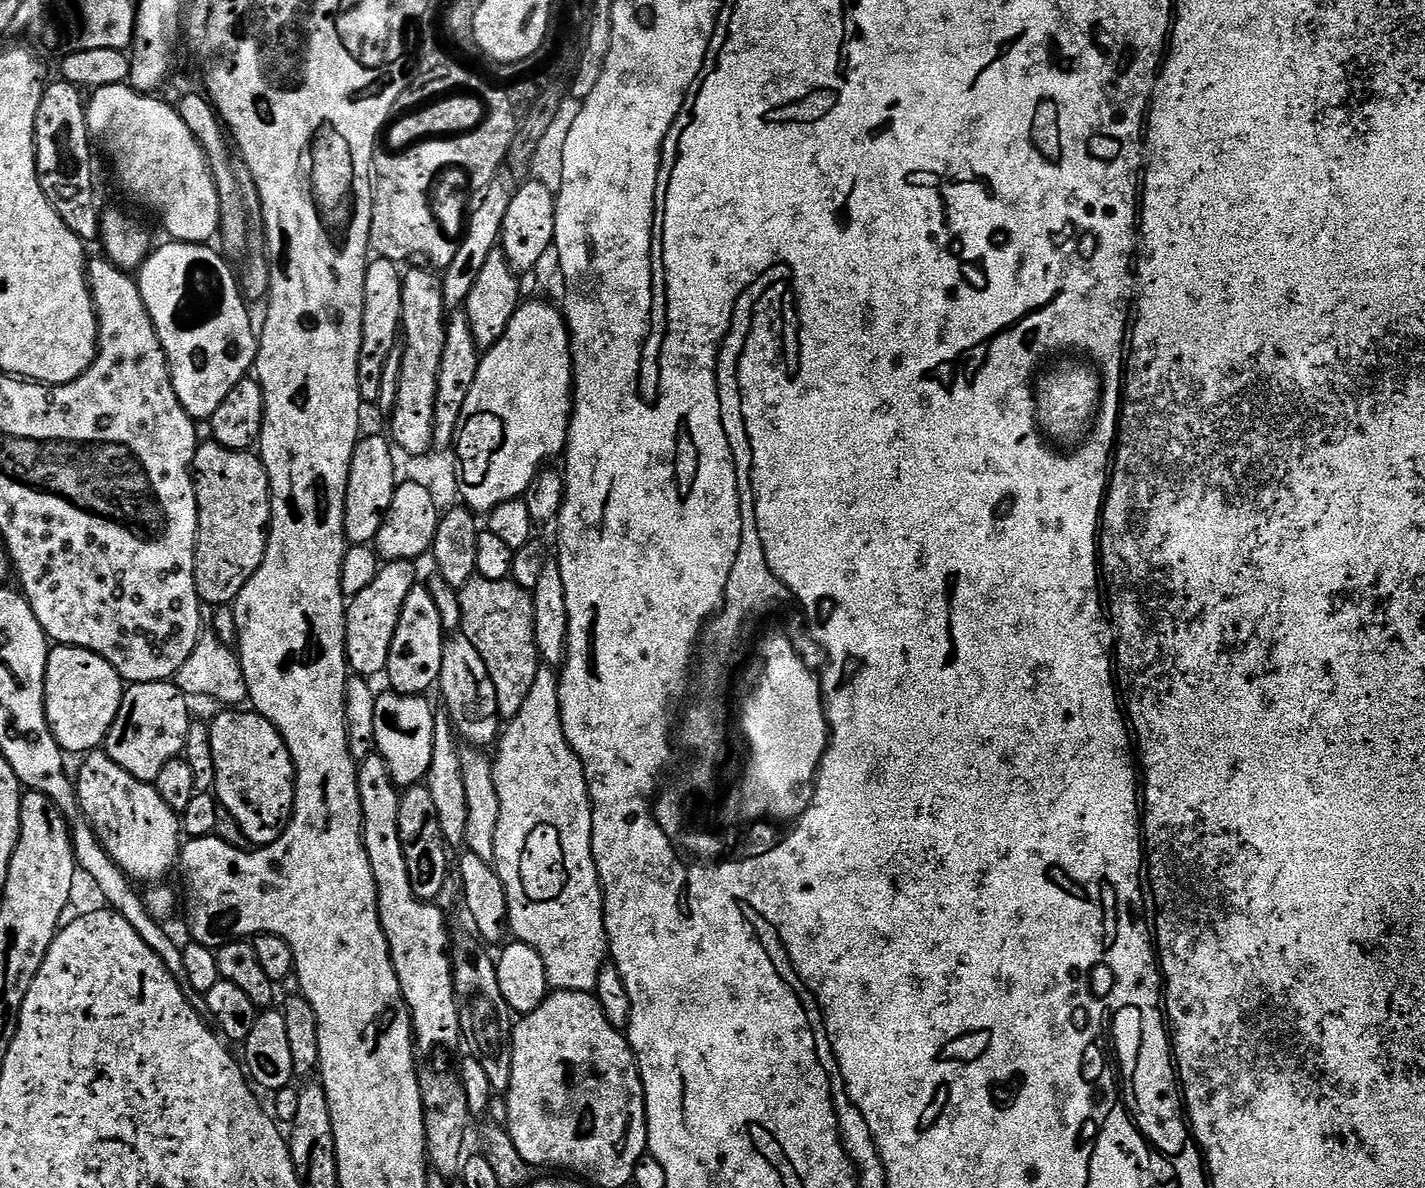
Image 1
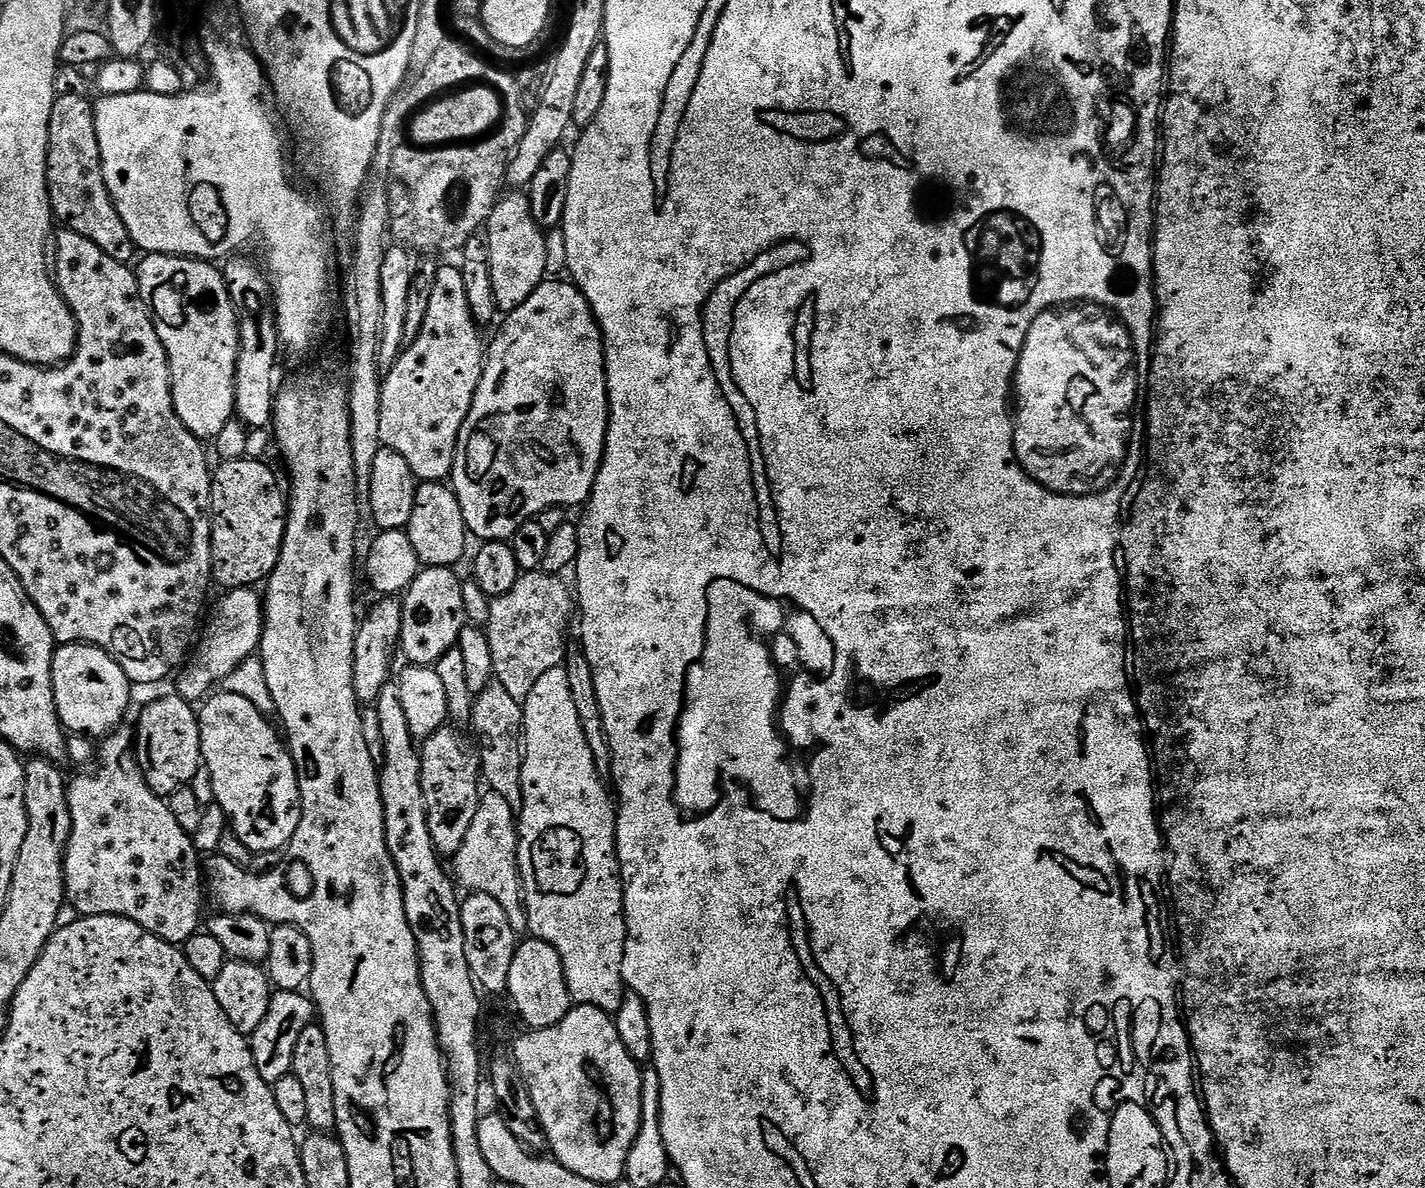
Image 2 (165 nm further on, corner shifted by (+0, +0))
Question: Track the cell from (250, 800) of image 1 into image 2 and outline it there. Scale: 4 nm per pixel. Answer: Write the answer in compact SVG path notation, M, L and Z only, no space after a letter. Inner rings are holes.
M217 691L203 701L198 712L200 721L200 754L203 767L210 770L214 782L215 803L220 804L227 816L231 831L254 853L275 852L287 849L294 838L300 821L300 787L292 753L281 733L272 729L267 715L260 713L238 694Z

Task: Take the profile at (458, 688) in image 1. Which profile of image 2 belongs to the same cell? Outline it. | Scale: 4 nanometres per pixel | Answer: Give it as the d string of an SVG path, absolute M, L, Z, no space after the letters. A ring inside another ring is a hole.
M495 682L487 684L482 691L475 693L472 701L472 719L470 729L480 743L478 760L483 783L490 787L491 795L506 798L514 810L522 802L522 733L524 730L524 710L518 701L506 694L506 686ZM488 783L488 784L487 784Z

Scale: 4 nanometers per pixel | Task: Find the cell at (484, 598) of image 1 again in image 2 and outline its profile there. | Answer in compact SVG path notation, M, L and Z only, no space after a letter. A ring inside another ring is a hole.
M543 570L525 571L514 582L514 586L506 594L495 597L488 611L486 631L492 655L492 675L495 683L506 686L506 694L518 702L522 702L534 688L534 682L546 674L546 670L561 667L566 651L564 644L564 623L574 616L574 592L563 584L559 575Z

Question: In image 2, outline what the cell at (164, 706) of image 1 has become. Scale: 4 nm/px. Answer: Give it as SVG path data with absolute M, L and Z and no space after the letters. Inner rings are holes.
M179 694L171 695L146 705L134 727L134 760L136 756L139 771L144 773L148 785L165 798L191 785L194 774L202 767L197 709Z

